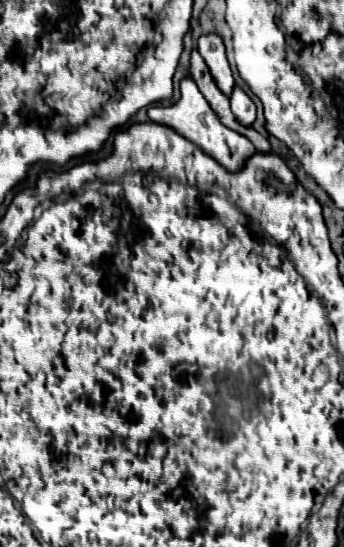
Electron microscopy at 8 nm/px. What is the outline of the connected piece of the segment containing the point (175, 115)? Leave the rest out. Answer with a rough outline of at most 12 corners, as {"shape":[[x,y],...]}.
{"shape":[[197,84],[149,118],[173,128],[229,172],[255,154],[245,136],[221,126]]}

